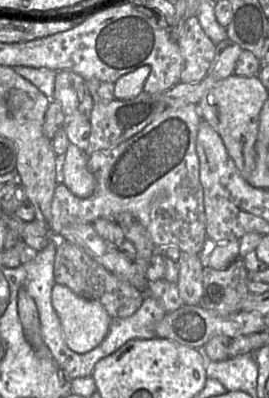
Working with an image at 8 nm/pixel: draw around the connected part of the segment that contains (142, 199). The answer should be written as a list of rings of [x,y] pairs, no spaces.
[[[186,103],[167,107],[143,130],[130,139],[110,149],[97,151],[88,156],[87,167],[94,175],[96,188],[88,198],[75,196],[62,182],[55,187],[51,205],[51,233],[59,236],[65,226],[93,223],[98,218],[115,219],[120,213],[129,212],[148,231],[154,245],[177,245],[181,251],[199,254],[207,240],[204,192],[200,182],[199,158],[196,140],[202,121],[198,104]]]

